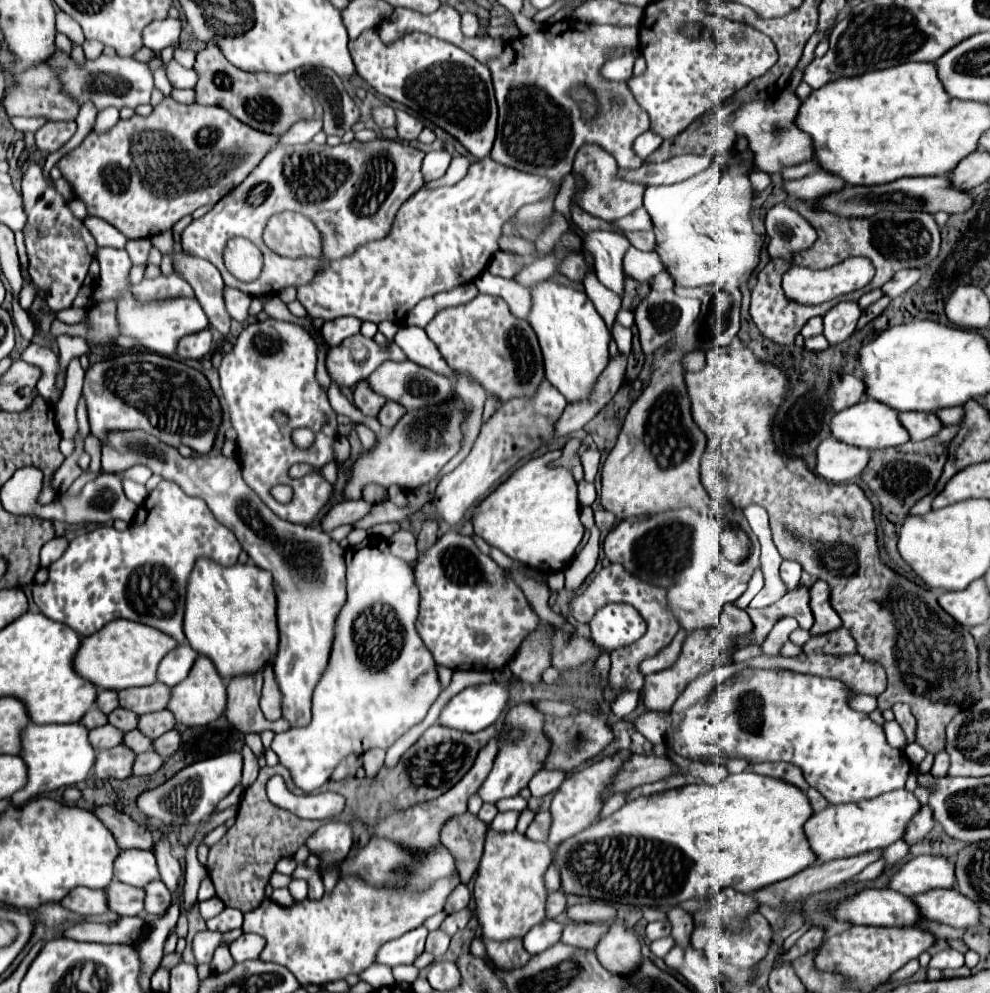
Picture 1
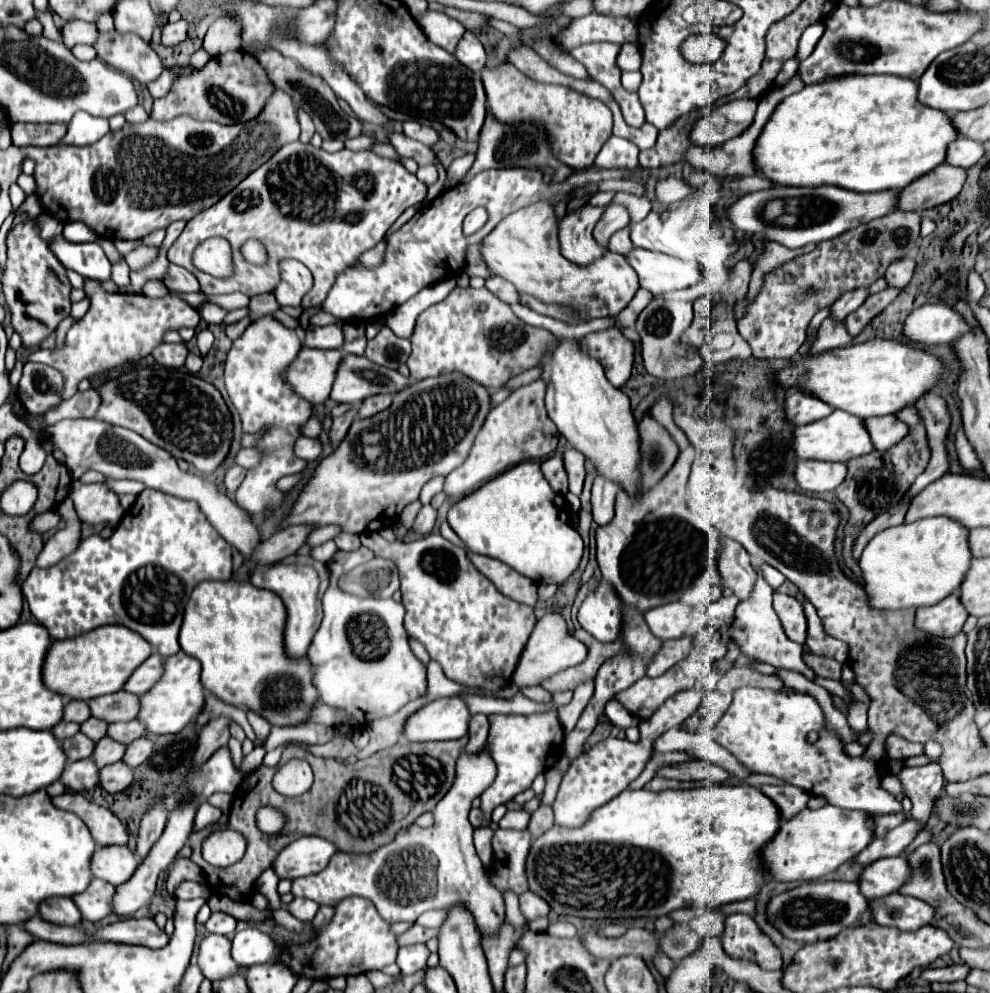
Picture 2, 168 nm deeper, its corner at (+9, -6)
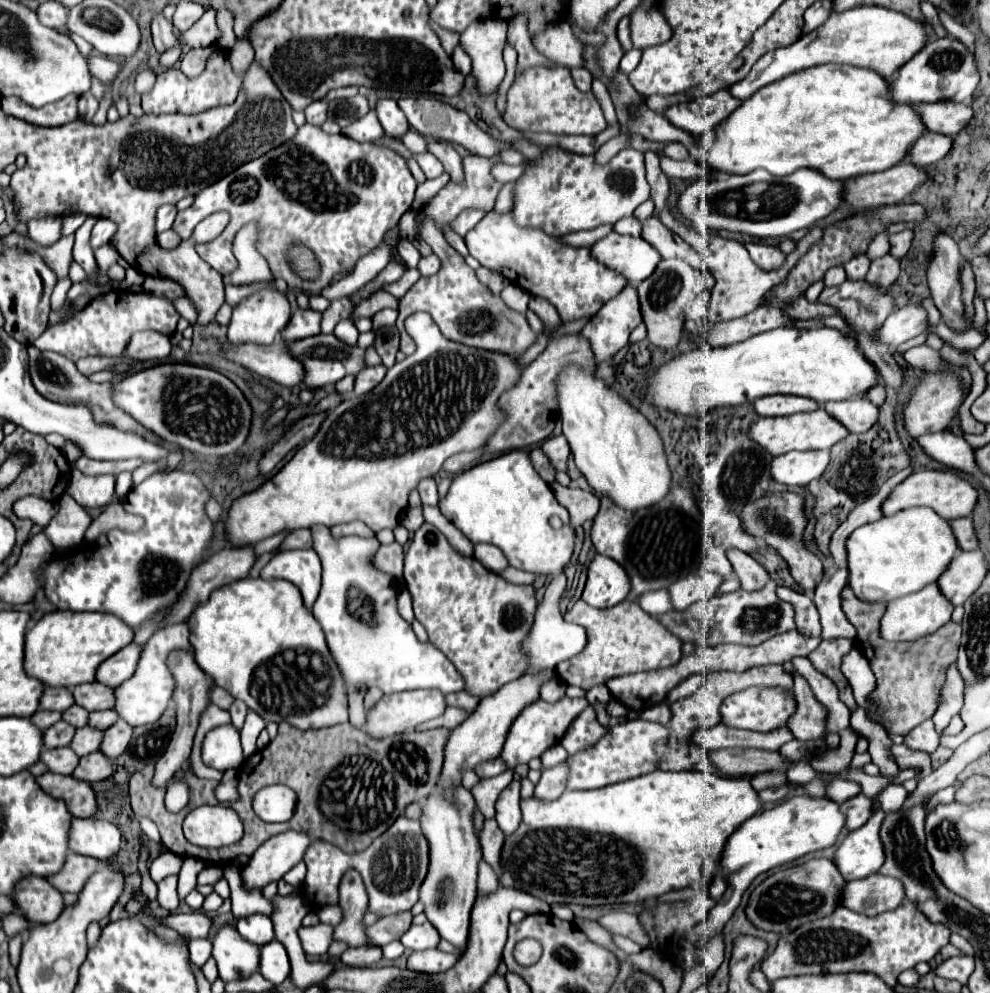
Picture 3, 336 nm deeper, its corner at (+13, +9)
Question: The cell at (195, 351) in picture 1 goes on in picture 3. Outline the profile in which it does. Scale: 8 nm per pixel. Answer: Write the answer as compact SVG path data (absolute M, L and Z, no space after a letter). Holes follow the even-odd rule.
M137 332L133 334L125 354L137 360L163 360L171 352L171 338L161 332Z

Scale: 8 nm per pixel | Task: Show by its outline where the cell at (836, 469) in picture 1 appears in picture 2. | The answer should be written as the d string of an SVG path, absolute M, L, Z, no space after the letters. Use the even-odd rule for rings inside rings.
M805 461L795 467L795 481L807 493L833 491L847 475L845 463L817 463Z

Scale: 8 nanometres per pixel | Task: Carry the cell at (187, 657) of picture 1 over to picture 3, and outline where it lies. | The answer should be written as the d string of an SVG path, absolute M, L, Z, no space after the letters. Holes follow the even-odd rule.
M139 644L125 646L121 652L117 652L115 656L111 656L101 664L101 668L97 670L97 682L117 688L119 684L123 684L133 676L139 656L141 656Z

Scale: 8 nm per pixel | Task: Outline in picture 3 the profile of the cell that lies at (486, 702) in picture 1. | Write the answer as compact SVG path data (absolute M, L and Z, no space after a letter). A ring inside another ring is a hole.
M425 688L425 690L405 690L405 692L383 696L373 706L373 710L369 712L367 734L373 736L373 738L399 734L403 730L415 728L417 724L423 724L423 722L433 720L433 718L439 718L445 712L445 708L447 708L447 702L445 702L443 692L441 690L431 690L431 688Z

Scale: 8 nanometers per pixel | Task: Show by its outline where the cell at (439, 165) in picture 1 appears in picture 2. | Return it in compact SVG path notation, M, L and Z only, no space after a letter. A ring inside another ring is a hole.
M419 167L419 171L417 171L417 179L419 181L423 181L425 185L433 185L435 181L437 181L437 169L435 167Z

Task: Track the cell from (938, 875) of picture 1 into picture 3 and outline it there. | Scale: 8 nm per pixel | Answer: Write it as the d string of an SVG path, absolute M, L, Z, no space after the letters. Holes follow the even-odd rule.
M875 802L875 814L869 822L849 832L843 844L835 852L835 864L845 880L859 880L871 874L877 874L881 864L885 864L885 852L881 844L881 824L885 820L885 812Z

